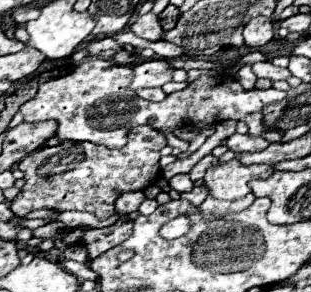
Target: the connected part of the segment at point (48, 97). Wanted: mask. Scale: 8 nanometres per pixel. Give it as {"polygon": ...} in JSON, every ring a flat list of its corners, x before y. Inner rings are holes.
{"polygon":[[89,57,81,65,77,65,71,73,41,83,37,97,23,103,19,111,25,123,41,123,47,119,57,121,55,137,59,139,91,141,111,149,123,147,123,143,127,143,125,135,131,131,131,127,137,125,149,125,167,135,175,127,195,125,197,129,201,129,205,123,217,123,223,119,245,121,249,125,249,135,261,135,269,143,281,139,279,131,267,129,263,125,263,107,267,103,281,101,287,95,285,91,277,89,245,91,239,85,239,81,231,75,223,77,201,75,195,83,189,83,183,91,171,93,159,103,149,103,137,97,137,93,127,89,129,81,131,81,131,67,117,65,111,59]]}

